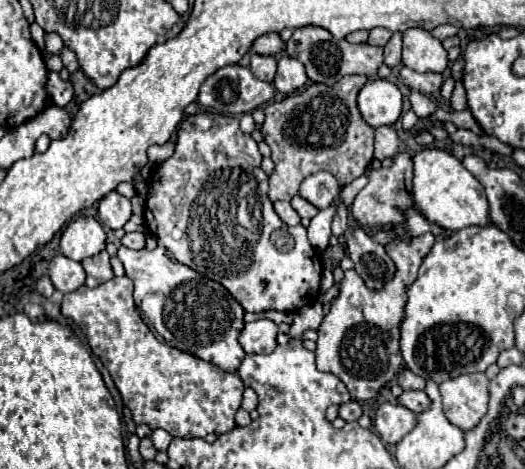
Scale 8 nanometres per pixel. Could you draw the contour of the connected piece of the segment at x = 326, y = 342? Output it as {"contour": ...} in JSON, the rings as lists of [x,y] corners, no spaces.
{"contour":[[[431,232],[423,236],[395,236],[389,244],[385,244],[385,252],[389,252],[397,272],[393,274],[393,280],[381,288],[381,292],[369,290],[355,270],[345,270],[341,292],[333,300],[329,314],[323,318],[317,330],[319,340],[315,354],[317,368],[339,376],[345,382],[351,398],[357,402],[377,396],[377,392],[393,380],[395,372],[399,372],[403,364],[399,350],[399,324],[403,320],[403,308],[407,302],[405,288],[417,278],[417,270],[433,244],[435,236]]]}

